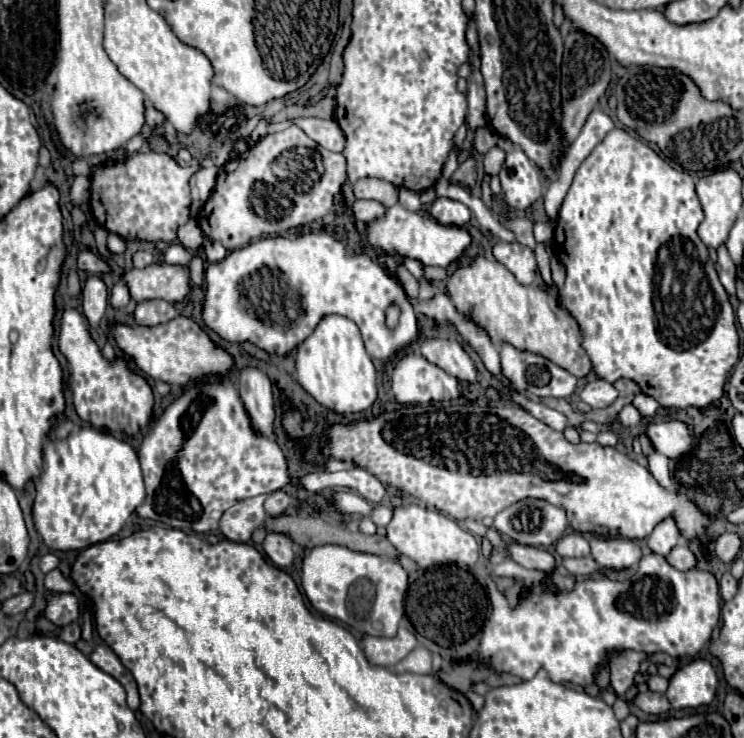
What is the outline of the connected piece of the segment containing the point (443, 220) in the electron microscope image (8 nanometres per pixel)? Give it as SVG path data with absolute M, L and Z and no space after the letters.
M437 197L429 209L429 213L441 223L441 225L465 225L471 219L471 211L453 199Z

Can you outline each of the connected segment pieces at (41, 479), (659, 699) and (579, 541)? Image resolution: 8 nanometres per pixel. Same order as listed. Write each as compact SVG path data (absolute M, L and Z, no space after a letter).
M81 427L77 433L71 433L61 441L45 443L43 471L35 481L35 489L37 495L31 507L33 525L45 545L53 551L81 551L95 543L107 541L121 531L127 517L145 499L143 473L139 467L137 453L131 449L131 445L93 427Z
M647 691L647 693L639 693L637 699L633 701L641 711L649 713L649 715L665 715L669 711L669 701L665 695L661 693L653 693L653 691Z
M565 535L557 543L557 553L561 557L589 557L589 543L583 535Z

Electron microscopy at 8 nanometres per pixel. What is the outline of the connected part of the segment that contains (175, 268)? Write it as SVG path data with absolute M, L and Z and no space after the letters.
M153 263L143 269L127 271L125 281L137 303L145 299L165 299L169 303L177 303L191 293L187 265Z

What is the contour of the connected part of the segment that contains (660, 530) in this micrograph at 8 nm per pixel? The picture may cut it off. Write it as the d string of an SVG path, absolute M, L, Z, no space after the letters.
M663 521L661 525L657 525L657 529L653 529L653 533L647 539L647 545L653 553L665 557L679 541L681 541L681 535L677 533L677 527L673 525L673 521Z

